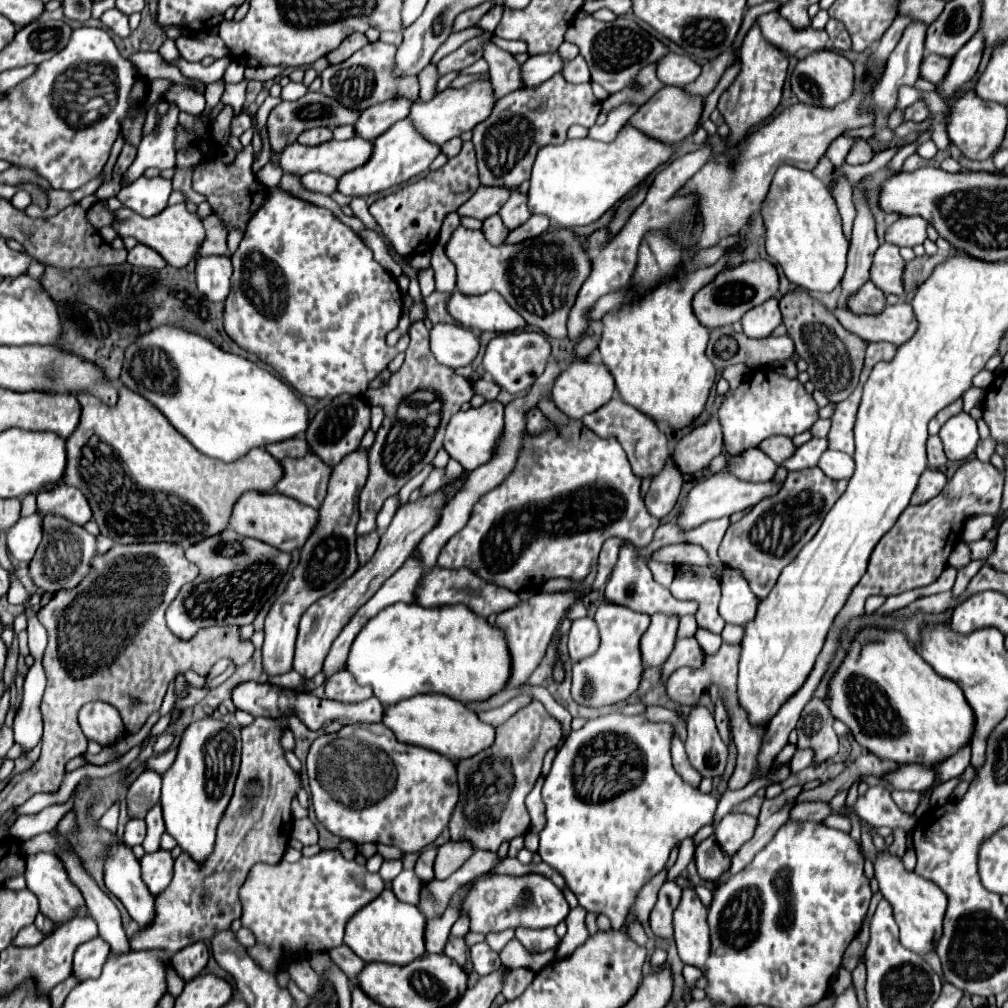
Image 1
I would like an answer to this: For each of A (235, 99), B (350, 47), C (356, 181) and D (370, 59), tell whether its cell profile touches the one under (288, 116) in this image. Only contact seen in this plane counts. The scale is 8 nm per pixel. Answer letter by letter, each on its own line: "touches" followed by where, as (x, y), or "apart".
A: apart
B: apart
C: apart
D: touches (339, 102)

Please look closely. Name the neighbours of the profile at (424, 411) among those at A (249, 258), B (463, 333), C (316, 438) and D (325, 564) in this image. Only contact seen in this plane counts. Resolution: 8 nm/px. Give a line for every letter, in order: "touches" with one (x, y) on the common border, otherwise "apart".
A: touches (408, 343)
B: touches (435, 357)
C: touches (366, 400)
D: touches (361, 492)

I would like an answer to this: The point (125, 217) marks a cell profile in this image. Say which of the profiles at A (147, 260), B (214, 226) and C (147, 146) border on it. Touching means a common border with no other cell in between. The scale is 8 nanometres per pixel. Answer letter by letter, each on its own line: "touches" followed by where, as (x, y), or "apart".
A: touches (154, 250)
B: touches (204, 236)
C: apart

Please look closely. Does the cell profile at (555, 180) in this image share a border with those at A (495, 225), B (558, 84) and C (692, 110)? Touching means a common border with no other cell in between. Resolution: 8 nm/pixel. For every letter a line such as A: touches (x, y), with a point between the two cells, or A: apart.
A: apart
B: touches (538, 151)
C: touches (649, 136)

